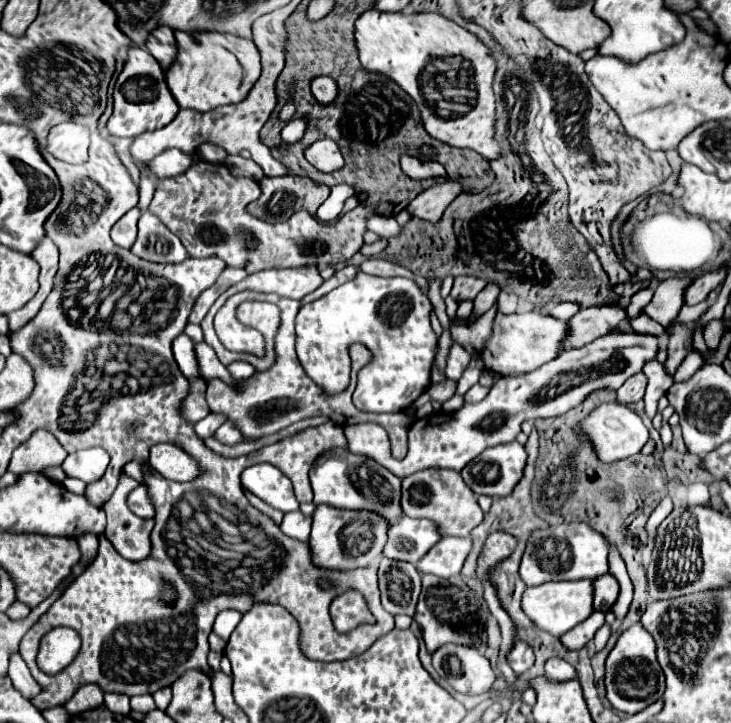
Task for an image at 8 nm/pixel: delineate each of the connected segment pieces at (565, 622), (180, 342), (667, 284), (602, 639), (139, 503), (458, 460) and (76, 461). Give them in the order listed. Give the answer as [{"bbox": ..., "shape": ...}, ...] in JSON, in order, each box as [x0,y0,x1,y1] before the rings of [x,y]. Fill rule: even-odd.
[{"bbox":[521,579,591,637],"shape":[[[581,579],[581,581],[559,581],[559,583],[543,583],[537,587],[527,587],[521,599],[521,607],[525,615],[543,631],[559,637],[585,621],[591,613],[591,579]]]},{"bbox":[173,335,197,377],"shape":[[[179,335],[173,339],[173,357],[185,377],[197,377],[197,361],[193,351],[193,341],[187,335]]]},{"bbox":[645,277,691,327],"shape":[[[671,277],[661,281],[655,287],[655,295],[651,299],[651,303],[645,307],[645,313],[655,319],[657,323],[661,323],[663,327],[667,327],[681,311],[683,303],[685,303],[685,289],[687,285],[691,285],[689,277]]]},{"bbox":[593,623,611,651],"shape":[[[605,623],[595,634],[595,638],[593,639],[593,649],[595,651],[599,651],[599,649],[603,649],[605,647],[608,638],[611,635],[611,627]]]},{"bbox":[127,485,155,519],"shape":[[[141,485],[129,493],[129,497],[127,497],[127,507],[129,507],[135,515],[139,515],[139,517],[143,517],[143,519],[151,519],[151,517],[155,515],[155,509],[153,509],[153,505],[151,505],[151,501],[149,501],[147,489],[141,487]]]},{"bbox":[345,327,659,477],"shape":[[[617,327],[615,331],[579,347],[563,351],[557,359],[545,363],[543,367],[521,375],[521,377],[501,377],[489,391],[489,395],[479,403],[465,403],[455,413],[433,413],[425,419],[417,419],[407,435],[407,457],[403,461],[391,459],[389,437],[377,423],[347,425],[345,437],[349,449],[357,455],[365,455],[397,477],[407,477],[425,467],[447,467],[461,471],[471,459],[475,459],[487,447],[511,443],[523,421],[535,421],[539,417],[557,417],[581,403],[595,387],[619,389],[623,381],[639,373],[643,365],[657,355],[659,337],[641,335],[631,329]]]},{"bbox":[61,447,109,483],"shape":[[[95,447],[95,449],[69,453],[61,467],[67,477],[77,477],[85,483],[91,483],[103,475],[103,471],[107,469],[107,463],[109,463],[109,455],[103,449]]]}]

